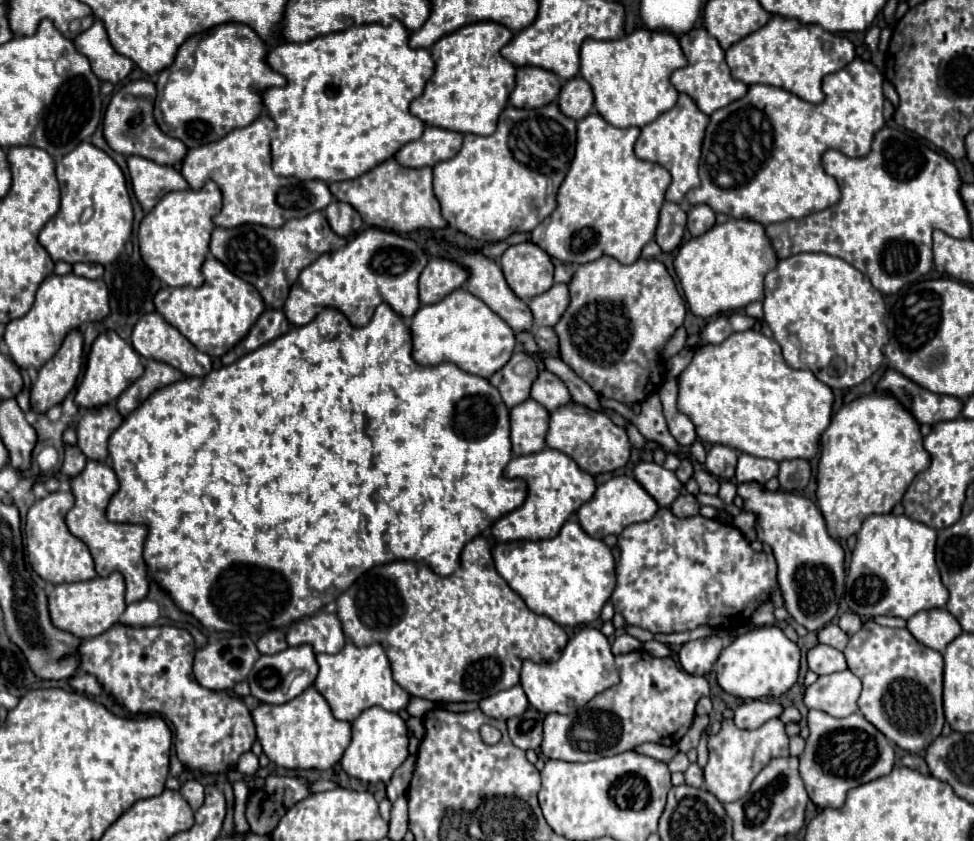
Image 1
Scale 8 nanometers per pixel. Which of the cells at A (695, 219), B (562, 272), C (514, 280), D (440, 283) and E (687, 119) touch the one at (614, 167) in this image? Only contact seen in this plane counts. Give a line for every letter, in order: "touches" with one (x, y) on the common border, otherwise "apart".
A: apart
B: touches (564, 262)
C: touches (543, 250)
D: apart
E: touches (652, 162)

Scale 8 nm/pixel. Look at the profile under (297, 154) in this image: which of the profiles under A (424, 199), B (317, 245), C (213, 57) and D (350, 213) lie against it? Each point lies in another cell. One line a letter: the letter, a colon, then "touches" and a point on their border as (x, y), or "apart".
A: touches (362, 174)
B: apart
C: touches (271, 86)
D: apart

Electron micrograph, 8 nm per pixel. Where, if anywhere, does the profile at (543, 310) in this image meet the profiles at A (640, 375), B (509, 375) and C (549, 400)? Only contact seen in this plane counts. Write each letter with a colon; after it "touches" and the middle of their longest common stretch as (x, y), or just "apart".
A: touches (567, 305)
B: apart
C: apart

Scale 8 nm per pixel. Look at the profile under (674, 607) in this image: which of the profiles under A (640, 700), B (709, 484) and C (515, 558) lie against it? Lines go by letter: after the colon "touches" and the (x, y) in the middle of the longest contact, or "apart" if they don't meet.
A: apart
B: apart
C: touches (615, 580)

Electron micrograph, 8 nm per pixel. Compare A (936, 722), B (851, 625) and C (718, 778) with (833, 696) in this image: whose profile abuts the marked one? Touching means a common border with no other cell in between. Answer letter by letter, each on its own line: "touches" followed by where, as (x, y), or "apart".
A: touches (861, 686)
B: apart
C: apart

